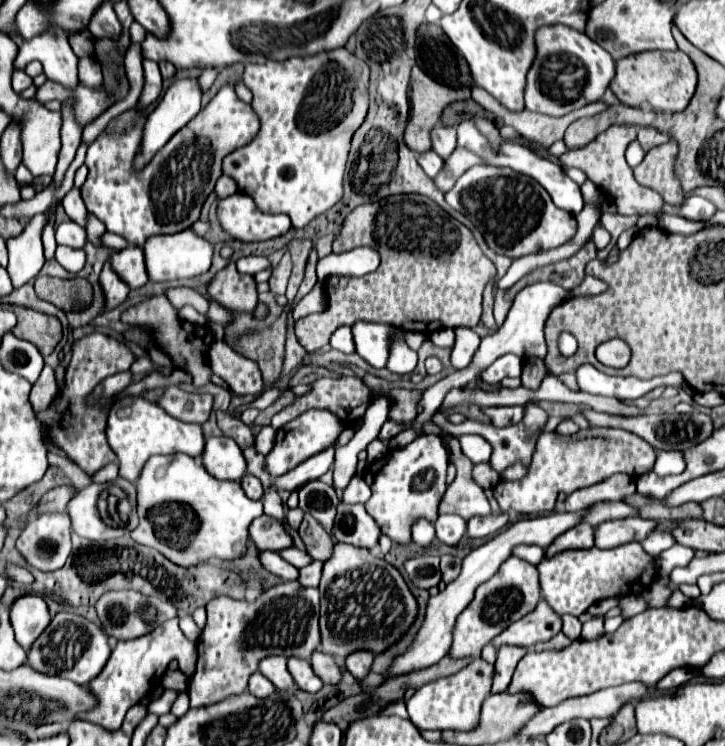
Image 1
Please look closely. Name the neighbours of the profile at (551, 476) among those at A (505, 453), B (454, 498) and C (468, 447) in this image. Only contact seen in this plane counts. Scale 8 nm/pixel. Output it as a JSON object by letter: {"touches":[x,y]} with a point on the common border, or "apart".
{"A":{"touches":[517,460]},"B":{"touches":[475,480]},"C":{"touches":[480,464]}}

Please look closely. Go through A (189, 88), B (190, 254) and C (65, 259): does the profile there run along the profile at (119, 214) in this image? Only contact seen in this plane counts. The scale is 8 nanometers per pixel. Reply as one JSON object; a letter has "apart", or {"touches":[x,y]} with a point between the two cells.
{"A":{"touches":[160,147]},"B":{"touches":[164,234]},"C":"apart"}

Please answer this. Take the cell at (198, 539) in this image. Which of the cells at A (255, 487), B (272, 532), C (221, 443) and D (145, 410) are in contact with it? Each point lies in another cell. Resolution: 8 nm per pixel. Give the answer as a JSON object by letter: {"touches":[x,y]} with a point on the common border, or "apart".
{"A":{"touches":[247,495]},"B":{"touches":[250,525]},"C":{"touches":[215,476]},"D":{"touches":[166,454]}}

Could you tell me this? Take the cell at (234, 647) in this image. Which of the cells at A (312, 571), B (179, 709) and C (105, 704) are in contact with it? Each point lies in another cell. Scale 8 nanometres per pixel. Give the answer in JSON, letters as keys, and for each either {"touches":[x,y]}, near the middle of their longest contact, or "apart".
{"A":{"touches":[306,586]},"B":{"touches":[188,698]},"C":{"touches":[197,659]}}

